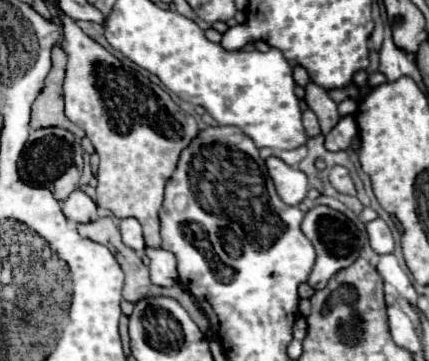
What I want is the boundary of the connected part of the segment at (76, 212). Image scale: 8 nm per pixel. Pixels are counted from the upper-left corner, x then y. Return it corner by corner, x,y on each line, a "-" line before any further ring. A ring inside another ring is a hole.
73,190
69,194
69,198
61,202
61,208
63,208
65,218
71,220
71,222
75,222
75,224
95,222
99,218
95,202
83,190

